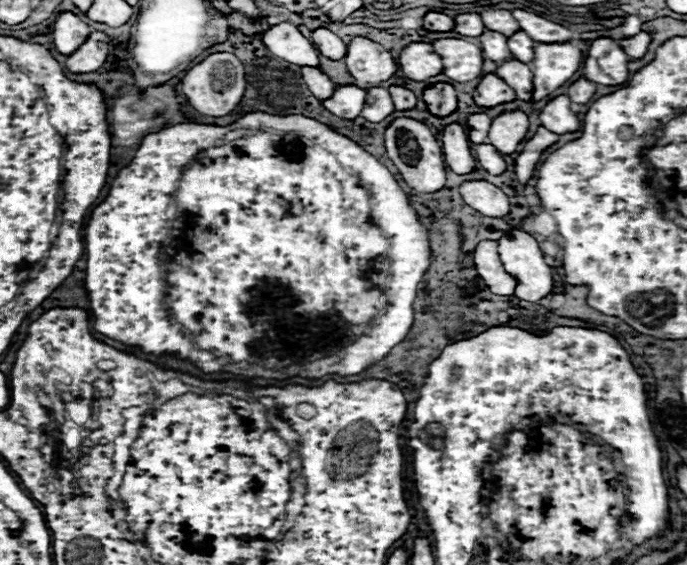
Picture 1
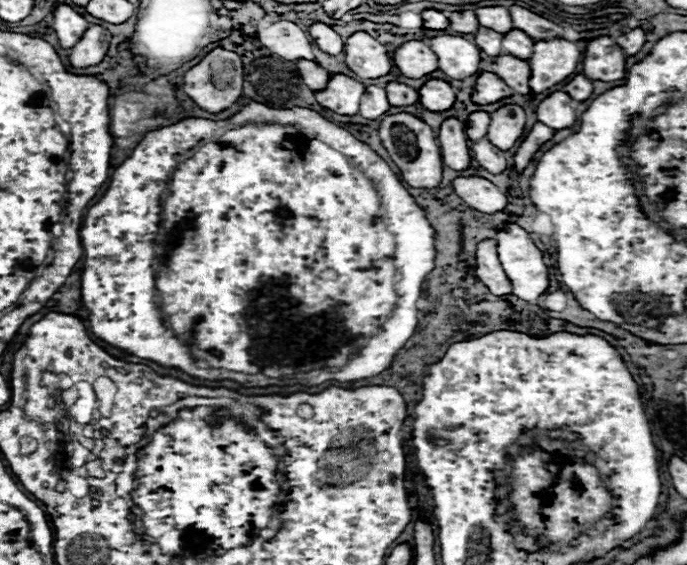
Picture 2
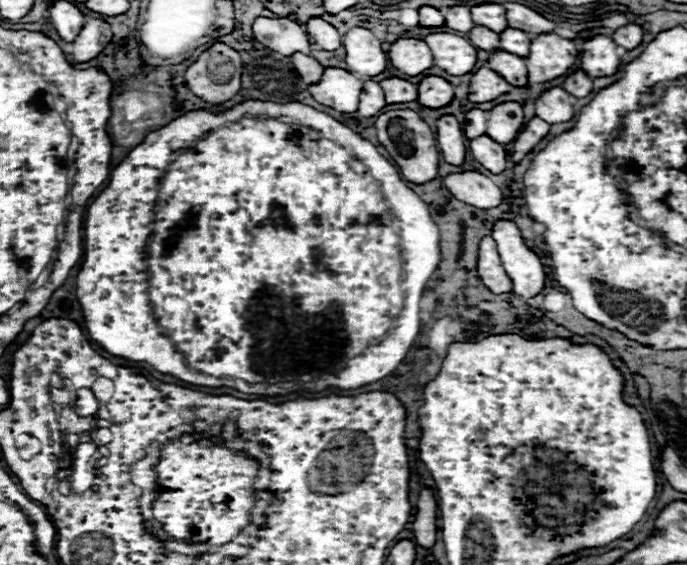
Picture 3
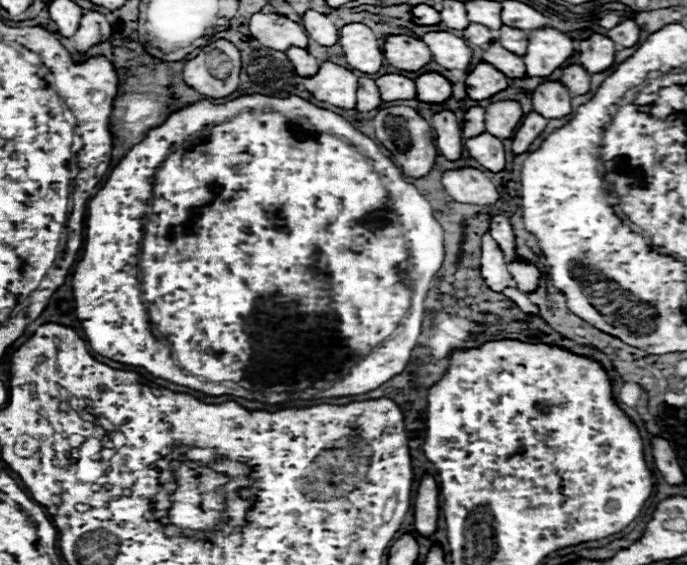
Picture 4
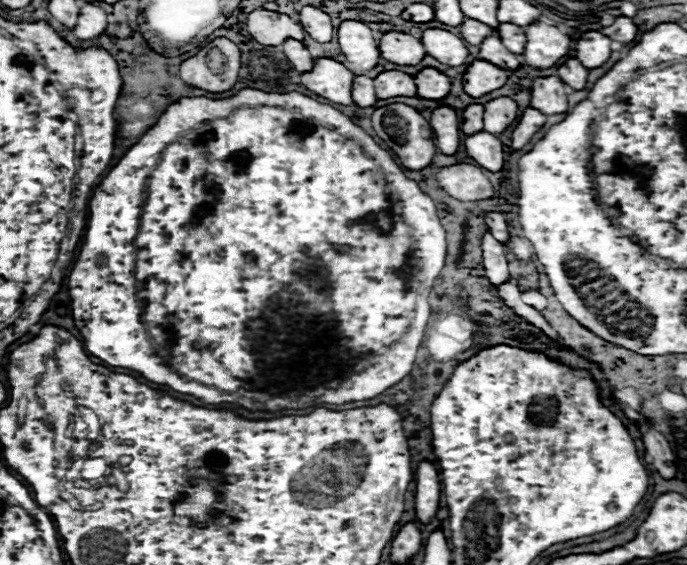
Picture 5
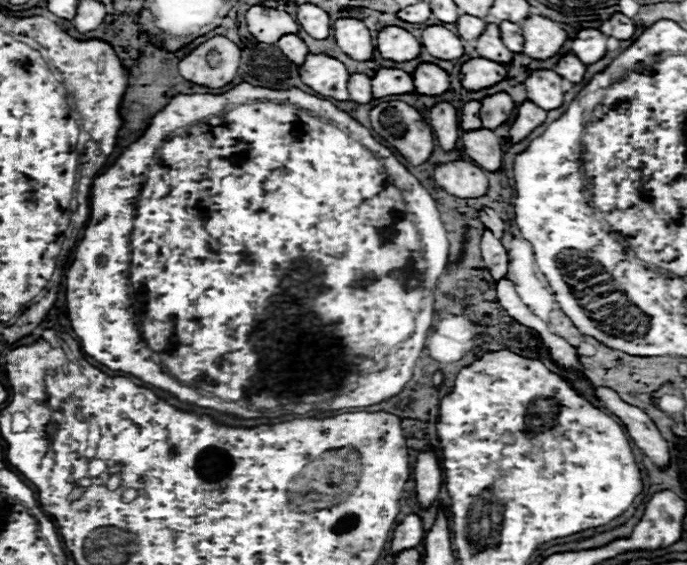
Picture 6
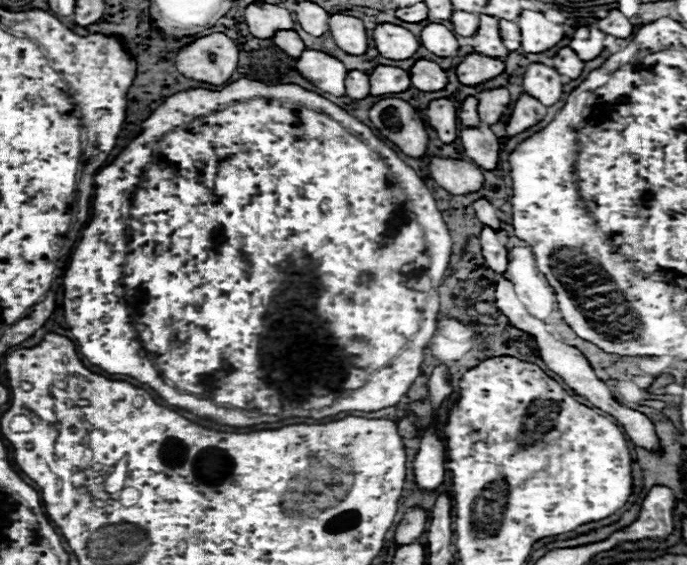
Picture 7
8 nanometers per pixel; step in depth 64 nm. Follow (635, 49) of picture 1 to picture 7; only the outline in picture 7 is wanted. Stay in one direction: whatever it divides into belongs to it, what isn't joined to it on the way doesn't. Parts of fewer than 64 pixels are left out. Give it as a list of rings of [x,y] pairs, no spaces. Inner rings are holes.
[[[610,10],[610,14],[604,20],[598,20],[598,28],[604,34],[616,36],[616,38],[628,38],[634,30],[630,20],[620,10]]]

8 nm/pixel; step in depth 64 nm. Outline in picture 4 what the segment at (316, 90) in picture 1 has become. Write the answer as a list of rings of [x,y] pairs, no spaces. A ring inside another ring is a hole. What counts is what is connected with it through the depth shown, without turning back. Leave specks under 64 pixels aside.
[[[290,48],[290,52],[286,52],[286,56],[290,58],[290,62],[294,64],[296,72],[298,72],[302,78],[312,78],[312,76],[318,74],[320,60],[316,60],[314,56],[310,56],[308,50],[302,50],[302,48]]]

